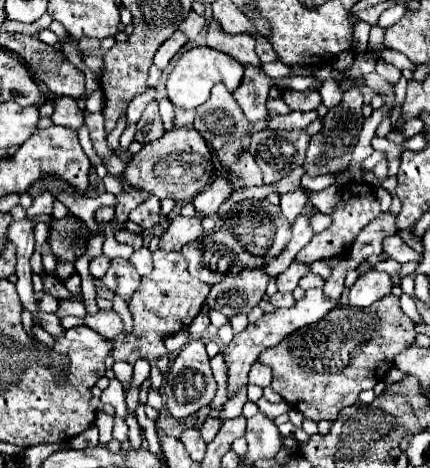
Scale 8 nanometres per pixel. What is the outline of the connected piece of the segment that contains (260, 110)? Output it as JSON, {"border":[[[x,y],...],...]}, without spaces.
{"border":[[[246,65],[244,83],[234,91],[234,99],[250,123],[268,115],[264,103],[268,99],[268,89],[272,87],[272,83],[274,79],[270,79],[260,67]]]}

